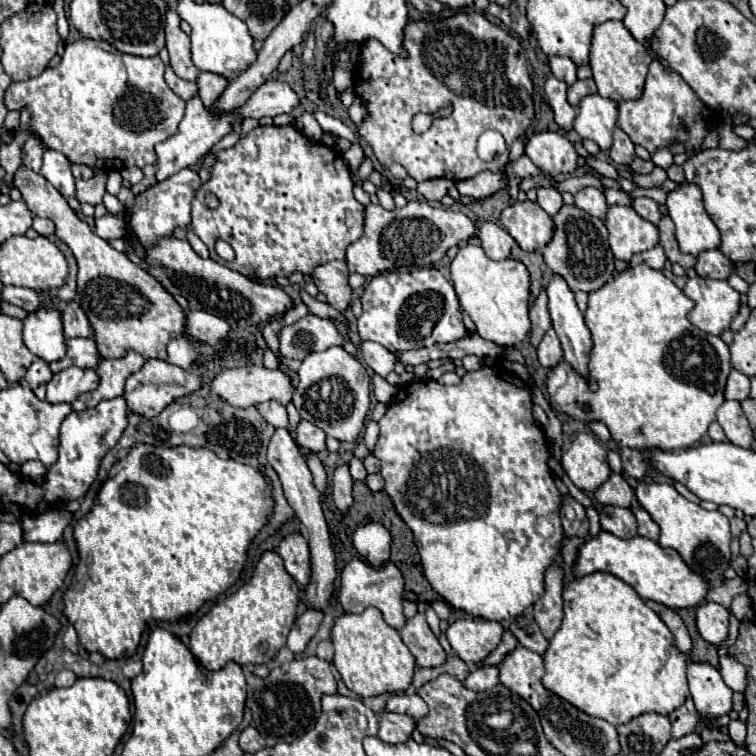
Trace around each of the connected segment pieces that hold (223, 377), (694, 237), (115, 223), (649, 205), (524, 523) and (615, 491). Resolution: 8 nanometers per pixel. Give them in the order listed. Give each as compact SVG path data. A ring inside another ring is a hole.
M245 366L223 370L211 380L211 392L233 408L249 408L265 400L279 400L289 404L293 388L281 370L267 370L265 366Z
M683 182L667 196L667 212L675 224L679 248L697 256L701 250L719 248L719 230L703 208L701 188Z
M107 214L107 216L95 220L95 234L101 236L103 240L113 240L113 238L123 238L127 234L127 230L119 218Z
M637 198L637 200L633 202L633 210L635 210L641 218L645 218L647 222L651 222L651 224L657 224L659 218L661 218L659 206L657 206L651 198Z
M483 366L477 372L467 372L459 384L455 386L445 386L439 384L435 380L417 380L411 384L403 384L397 392L397 396L393 398L393 402L389 404L385 416L379 420L379 440L375 444L373 454L381 460L381 476L385 480L385 488L383 492L391 498L397 514L401 516L401 520L411 528L415 542L417 542L417 550L421 556L421 566L423 566L423 574L429 580L431 588L445 598L445 602L449 602L453 608L463 610L471 616L479 616L485 620L495 620L495 622L509 622L511 618L523 614L529 606L533 606L533 602L537 598L541 598L543 594L543 574L547 570L547 566L555 560L555 556L561 550L561 540L563 540L563 530L561 530L561 520L559 520L559 510L561 510L561 494L555 486L553 474L547 466L547 458L549 458L549 446L545 442L545 434L543 430L535 424L533 414L531 414L531 392L527 388L527 384L515 376L509 374L505 368L495 368L495 366ZM539 518L549 518L555 526L555 532L547 538L539 536L535 532L535 524Z
M611 474L597 490L595 490L595 500L601 504L611 504L611 506L621 506L629 508L635 492L627 484L627 480L621 474Z

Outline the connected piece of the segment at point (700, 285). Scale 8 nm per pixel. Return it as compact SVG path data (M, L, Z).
M693 276L687 280L683 292L695 302L689 312L689 322L707 334L719 336L729 328L739 310L741 296L727 284L727 280Z

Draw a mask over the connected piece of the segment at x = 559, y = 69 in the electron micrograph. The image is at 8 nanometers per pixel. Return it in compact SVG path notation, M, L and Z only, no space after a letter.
M565 56L549 58L549 66L551 66L551 72L557 78L565 80L567 84L573 84L577 80L577 64L571 58L565 58Z

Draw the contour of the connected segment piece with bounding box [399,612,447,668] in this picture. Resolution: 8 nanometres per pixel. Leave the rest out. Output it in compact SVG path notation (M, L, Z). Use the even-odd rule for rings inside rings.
M417 612L413 618L409 618L399 630L399 636L415 656L419 668L433 668L445 662L447 654L439 640L433 636L423 612Z

